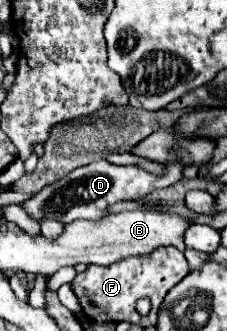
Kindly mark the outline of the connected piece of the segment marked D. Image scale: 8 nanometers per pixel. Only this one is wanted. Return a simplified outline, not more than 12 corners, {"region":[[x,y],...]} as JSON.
{"region":[[106,160],[72,170],[24,204],[38,222],[100,220],[114,202],[180,182]]}

